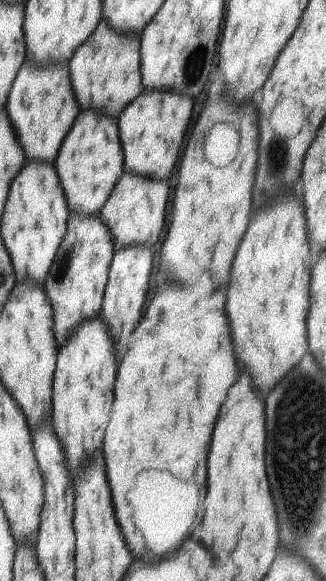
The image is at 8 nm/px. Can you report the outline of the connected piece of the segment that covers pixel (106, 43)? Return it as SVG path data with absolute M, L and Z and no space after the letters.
M102 18L96 32L76 50L69 62L72 88L83 110L92 108L100 114L120 119L126 106L132 104L144 92L141 35L114 30L108 24L108 18Z

